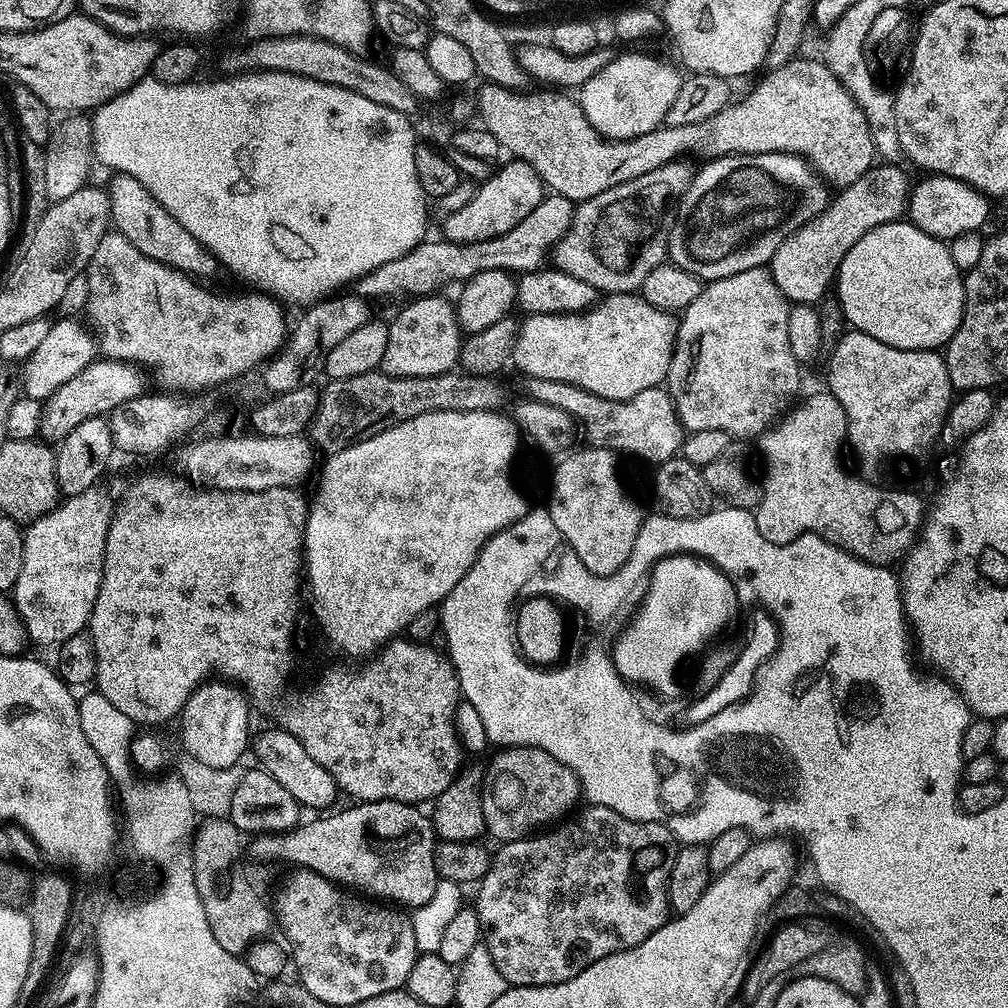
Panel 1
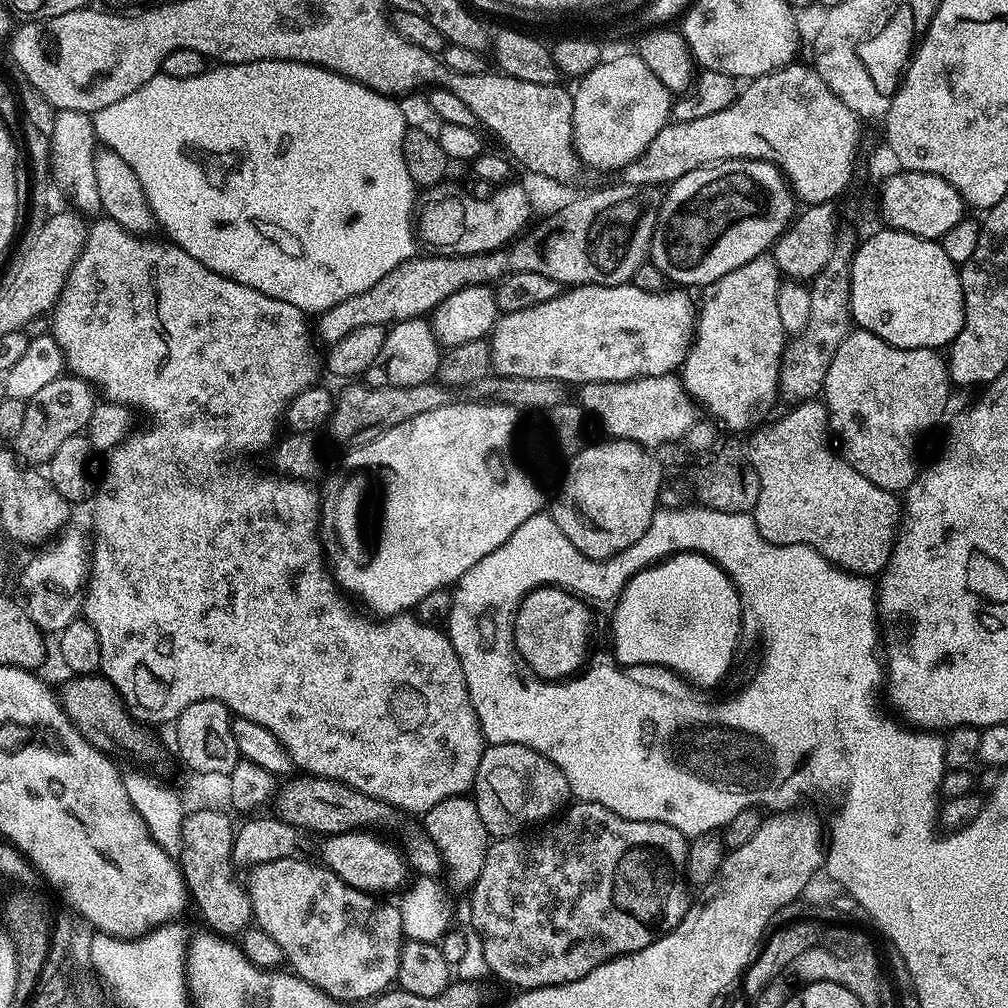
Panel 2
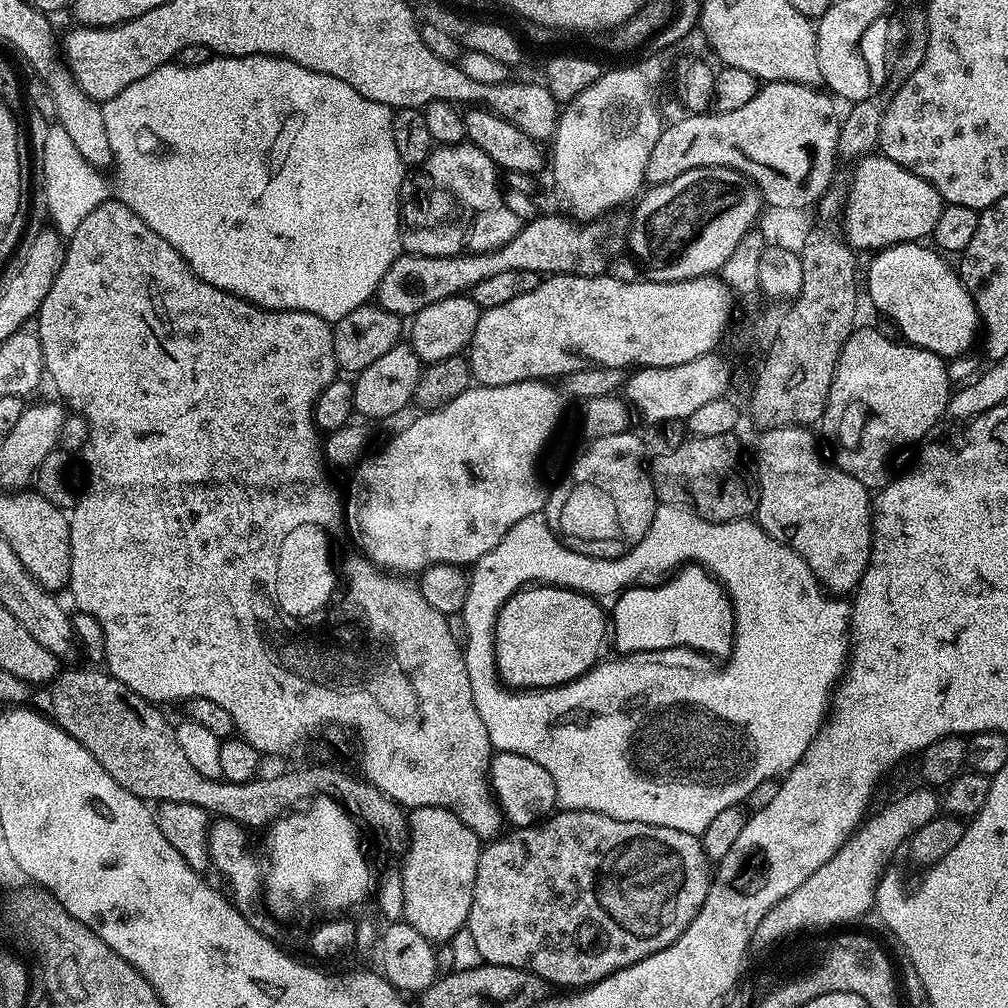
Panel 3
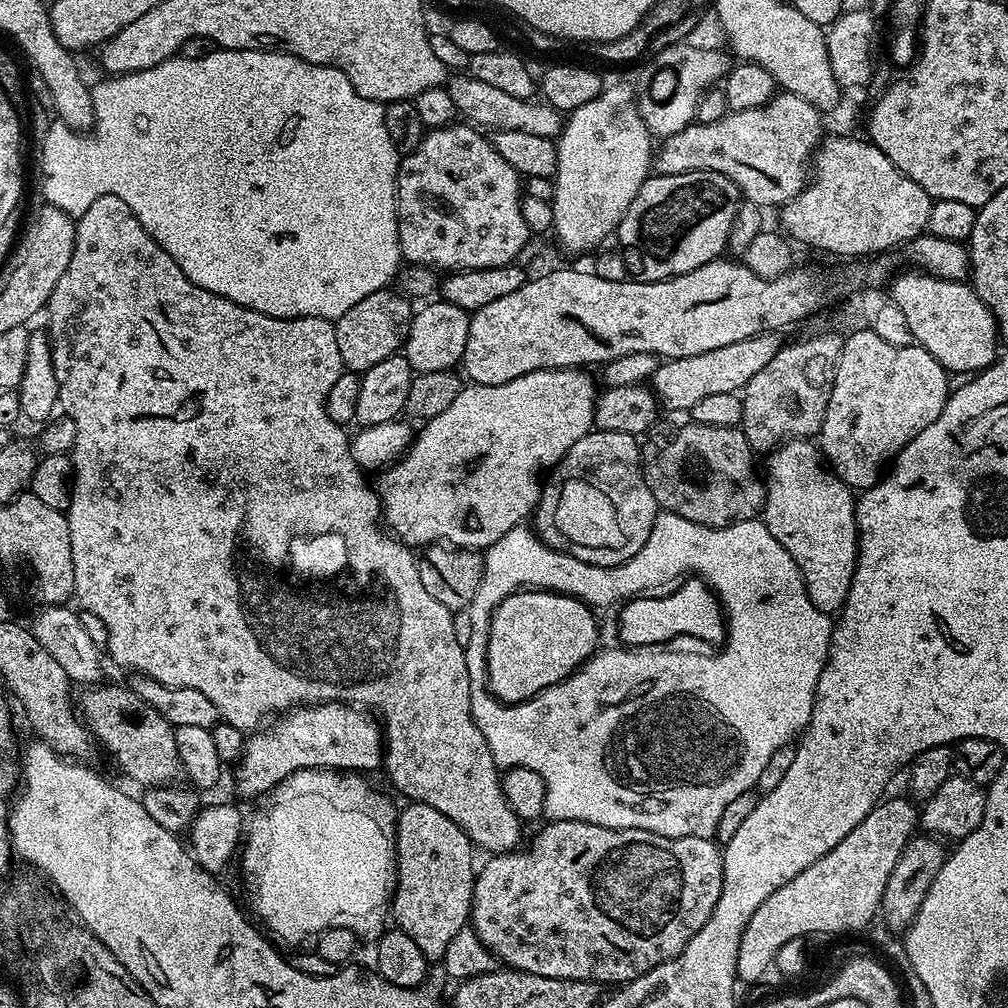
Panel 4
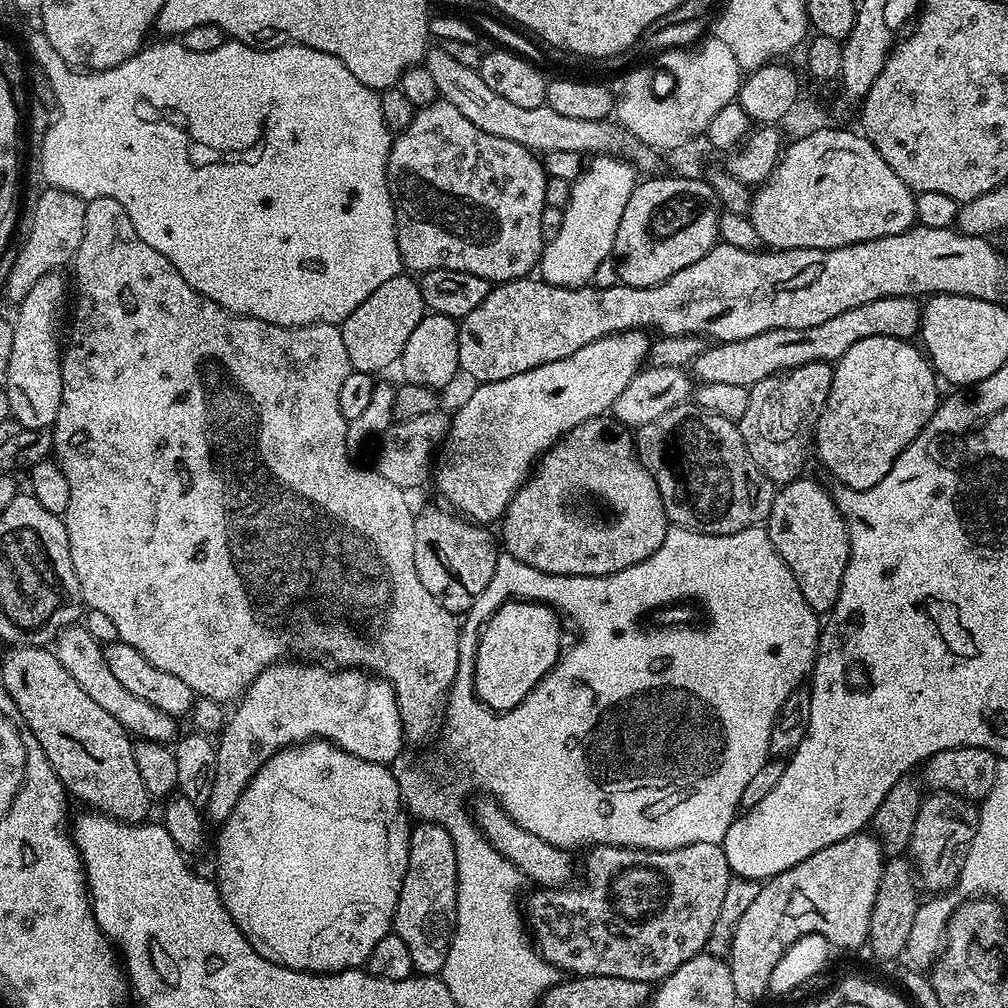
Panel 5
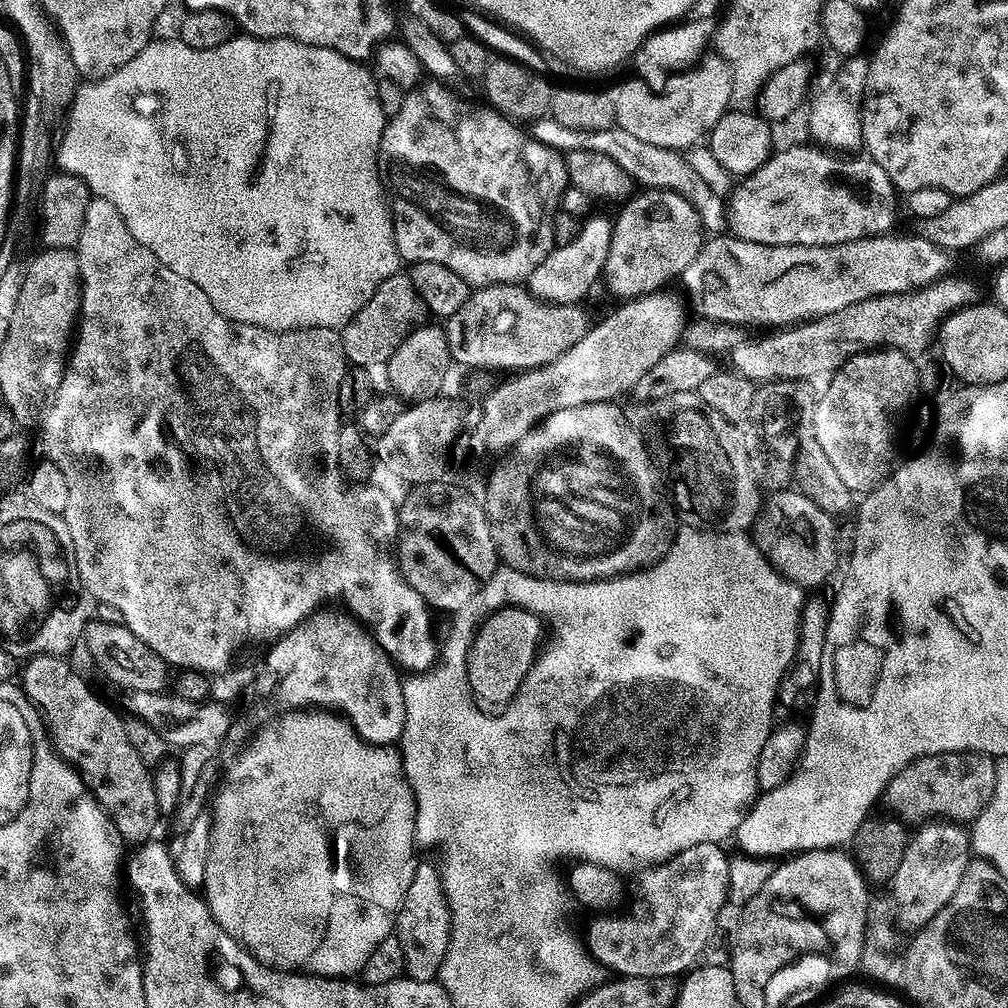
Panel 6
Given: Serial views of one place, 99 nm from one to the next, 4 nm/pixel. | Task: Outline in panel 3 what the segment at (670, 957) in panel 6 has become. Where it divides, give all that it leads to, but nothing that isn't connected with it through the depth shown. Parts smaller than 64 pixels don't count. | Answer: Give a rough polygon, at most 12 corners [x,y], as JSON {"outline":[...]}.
{"outline":[[573,808],[481,847],[485,964],[591,987],[670,946],[699,836]]}

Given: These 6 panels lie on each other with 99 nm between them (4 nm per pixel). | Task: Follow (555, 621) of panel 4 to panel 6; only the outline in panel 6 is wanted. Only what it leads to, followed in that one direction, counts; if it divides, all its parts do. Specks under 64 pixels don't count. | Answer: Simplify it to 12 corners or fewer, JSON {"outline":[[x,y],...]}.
{"outline":[[491,612],[465,655],[485,705],[515,696],[538,654],[542,621]]}

